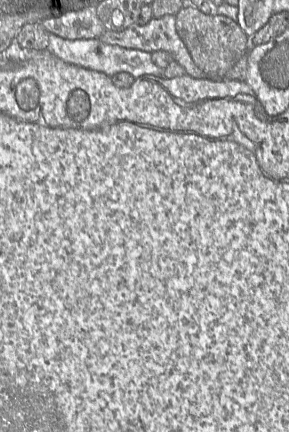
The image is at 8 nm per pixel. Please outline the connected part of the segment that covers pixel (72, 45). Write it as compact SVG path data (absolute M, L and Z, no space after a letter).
M49 34L47 50L67 63L102 72L109 77L120 72L129 73L135 79L143 75L163 77L164 69L152 62L151 53L136 49L127 49L117 45L108 45L99 39L68 40L57 35Z

